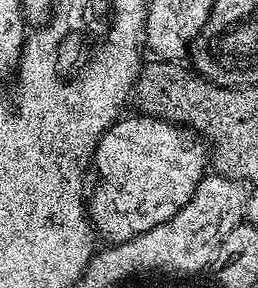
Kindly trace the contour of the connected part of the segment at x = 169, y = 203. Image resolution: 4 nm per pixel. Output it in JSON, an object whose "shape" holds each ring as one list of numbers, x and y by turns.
{"shape":[[133,112,130,118,128,118,128,116,118,118,113,125,107,128,107,132,103,132,103,136,97,141,97,151,93,153,93,166,95,167,95,171,97,170,97,183,95,183,94,186,92,183,91,193,87,198,89,221,93,223,93,229,100,237,102,234,103,237,110,238,107,239,110,243,127,242,133,237,137,237,149,229,155,228,156,225,161,225,165,221,171,220,171,218,191,200,192,193,195,192,196,186,207,174,207,146,201,135,189,129,188,126,178,126,175,122,168,122,162,118,152,118,150,114]]}

